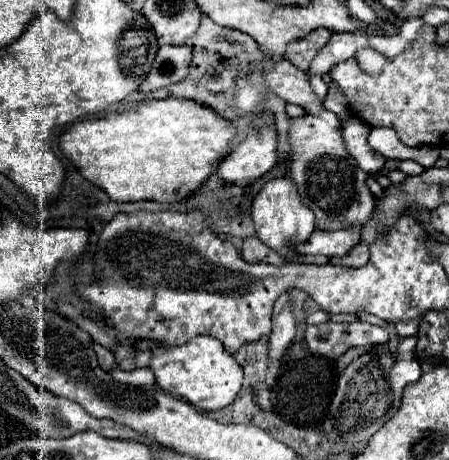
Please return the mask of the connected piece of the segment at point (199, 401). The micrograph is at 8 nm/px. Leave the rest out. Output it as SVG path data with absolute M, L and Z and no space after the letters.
M207 335L193 337L181 347L155 349L149 367L155 371L157 385L163 391L189 401L201 411L217 411L231 405L243 383L243 369L239 363L221 347L217 339Z

